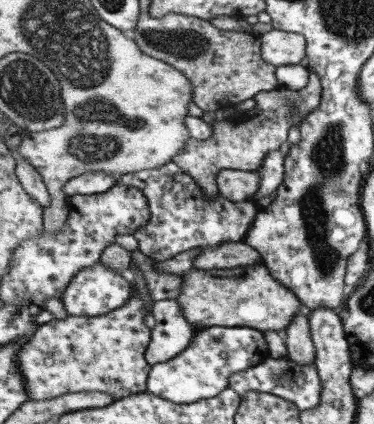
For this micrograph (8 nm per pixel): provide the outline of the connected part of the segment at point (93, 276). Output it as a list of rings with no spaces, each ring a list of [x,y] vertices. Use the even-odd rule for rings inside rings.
[[[96,262],[93,266],[84,267],[72,276],[61,295],[61,304],[65,313],[86,317],[89,315],[104,315],[113,309],[122,307],[131,297],[130,279],[127,274],[120,275],[118,272],[106,267],[102,262]]]

